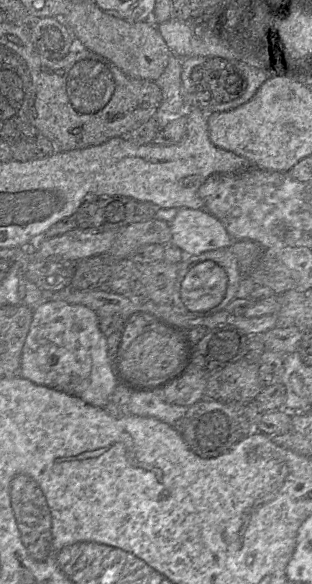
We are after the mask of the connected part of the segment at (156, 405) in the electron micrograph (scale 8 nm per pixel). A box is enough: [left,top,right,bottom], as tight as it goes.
[123,392,188,426]

